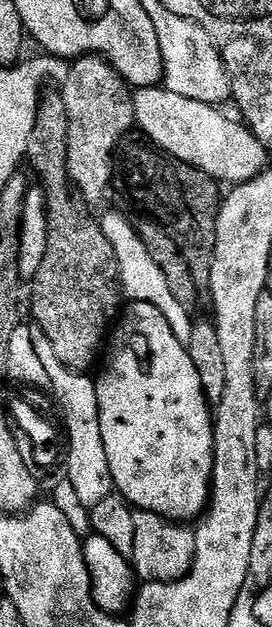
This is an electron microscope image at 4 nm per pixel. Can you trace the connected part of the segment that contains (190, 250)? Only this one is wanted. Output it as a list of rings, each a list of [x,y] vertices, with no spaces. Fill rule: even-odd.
[[[125,136],[114,154],[115,188],[120,188],[121,195],[133,201],[149,222],[155,222],[176,241],[197,291],[211,289],[216,220],[222,204],[221,186],[200,169],[171,157],[147,137],[132,136]]]

